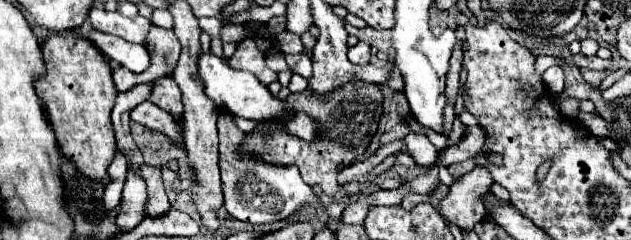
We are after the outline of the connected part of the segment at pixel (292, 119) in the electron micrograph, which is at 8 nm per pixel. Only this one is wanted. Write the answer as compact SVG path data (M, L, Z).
M303 113L289 115L289 121L285 121L285 127L289 129L291 135L297 135L297 137L301 137L305 141L313 141L317 137L313 121L307 115L303 115Z

